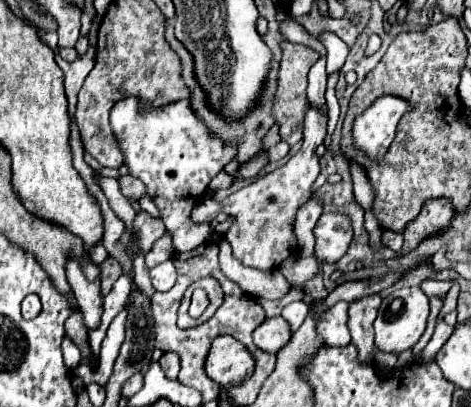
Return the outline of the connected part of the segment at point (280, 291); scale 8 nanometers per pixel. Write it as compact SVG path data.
M226 239L220 241L220 267L228 279L238 283L246 293L254 297L282 299L290 291L290 283L284 279L284 275L278 269L260 271L246 267L238 259L234 259Z

